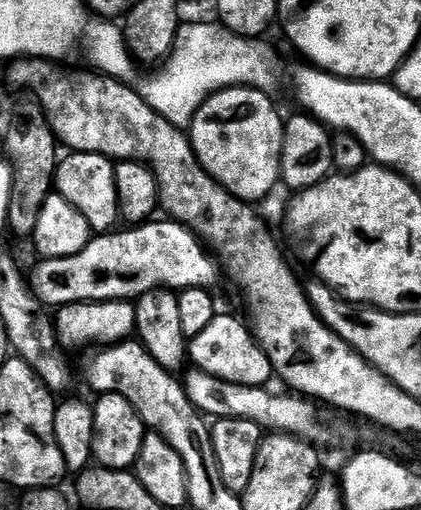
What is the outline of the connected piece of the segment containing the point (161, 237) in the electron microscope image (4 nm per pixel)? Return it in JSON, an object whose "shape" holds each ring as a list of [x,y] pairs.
{"shape":[[[151,219],[141,225],[135,225],[133,227],[123,228],[123,233],[119,231],[111,231],[101,235],[91,236],[90,242],[84,247],[84,251],[80,251],[76,255],[68,255],[67,257],[47,257],[39,260],[38,266],[34,270],[29,270],[28,284],[35,297],[39,297],[42,304],[47,307],[61,307],[64,305],[75,305],[81,301],[129,301],[133,302],[135,299],[144,296],[148,291],[157,289],[159,287],[165,287],[167,289],[173,289],[175,291],[181,291],[189,289],[191,287],[210,287],[213,286],[214,273],[216,277],[216,265],[213,260],[204,252],[204,246],[185,225],[181,225],[179,221],[173,219],[165,219],[166,221],[158,221],[159,219]]]}

